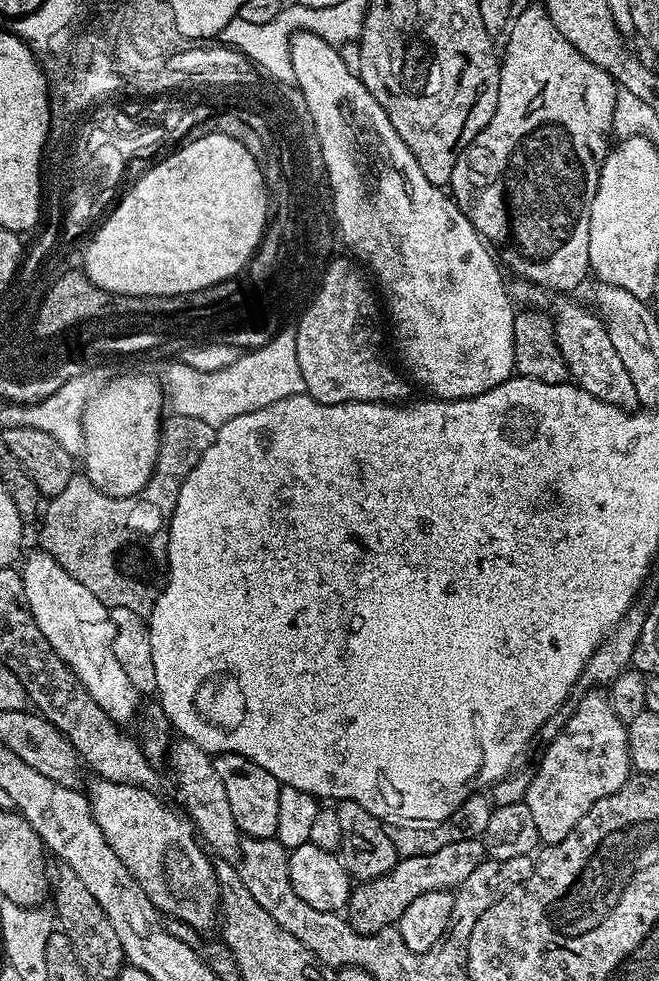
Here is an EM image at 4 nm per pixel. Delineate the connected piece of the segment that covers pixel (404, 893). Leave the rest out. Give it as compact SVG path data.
M477 837L453 839L443 844L422 855L401 857L386 875L361 881L353 889L344 911L351 928L358 933L372 934L393 927L414 899L430 890L458 888L487 857L483 841Z

